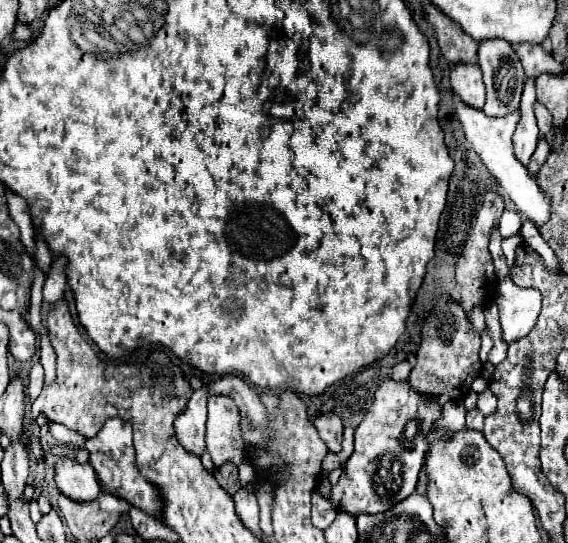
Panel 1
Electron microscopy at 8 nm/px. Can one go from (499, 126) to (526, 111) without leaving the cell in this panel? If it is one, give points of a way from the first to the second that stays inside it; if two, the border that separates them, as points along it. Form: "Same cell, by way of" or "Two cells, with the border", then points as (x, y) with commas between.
Two cells, with the border (518, 109), (520, 110), (521, 119), (512, 137), (513, 152), (515, 158), (523, 166), (526, 166)

